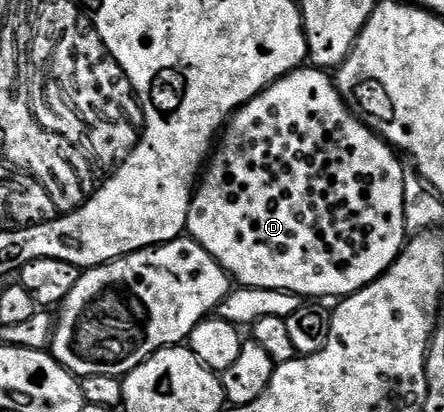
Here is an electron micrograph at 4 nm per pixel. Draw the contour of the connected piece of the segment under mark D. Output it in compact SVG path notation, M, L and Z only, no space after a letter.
M301 66L280 80L263 88L249 104L236 111L224 126L202 172L202 179L195 185L188 211L187 235L197 240L218 263L225 268L237 285L245 288L265 288L292 292L301 298L353 296L358 290L370 286L388 271L404 250L406 231L403 218L403 174L405 165L400 164L391 144L381 140L357 113L348 107L336 89L336 81L327 71L315 66Z

